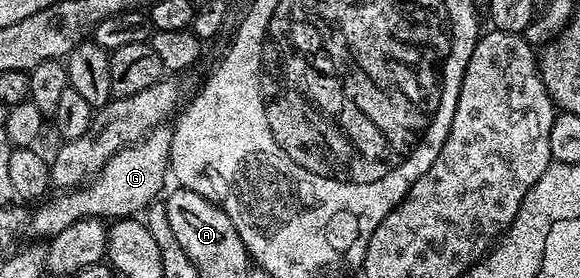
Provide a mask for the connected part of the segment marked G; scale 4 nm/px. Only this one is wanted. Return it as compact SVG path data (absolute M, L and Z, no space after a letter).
M164 124L156 127L136 145L126 145L108 160L89 184L60 193L48 206L39 206L29 218L29 230L39 240L50 240L57 232L65 232L69 224L82 218L118 220L146 211L152 202L164 193L163 181L169 178L171 165L172 127Z

